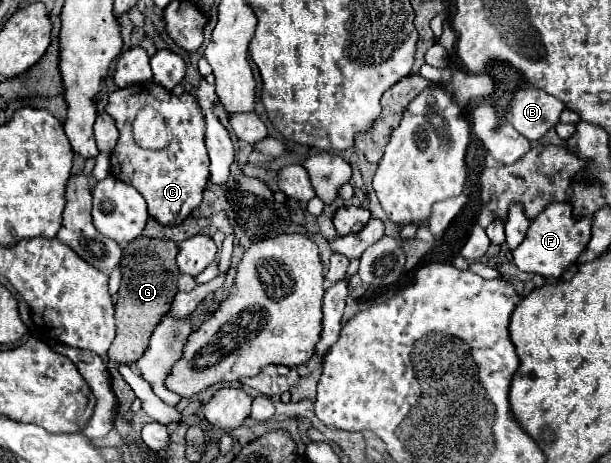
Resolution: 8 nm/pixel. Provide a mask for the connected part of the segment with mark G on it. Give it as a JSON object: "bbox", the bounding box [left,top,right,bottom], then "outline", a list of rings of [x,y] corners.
{"bbox":[108,237,180,415],"outline":[[[138,237],[124,249],[122,257],[122,285],[118,289],[116,297],[116,339],[108,349],[108,363],[110,363],[110,375],[112,375],[112,389],[120,403],[120,413],[126,415],[132,401],[134,391],[130,385],[118,375],[116,363],[132,365],[146,349],[148,339],[156,327],[156,323],[162,319],[162,315],[170,309],[170,303],[174,295],[178,293],[178,277],[180,271],[176,267],[176,253],[178,243],[170,239],[148,239]]]}

